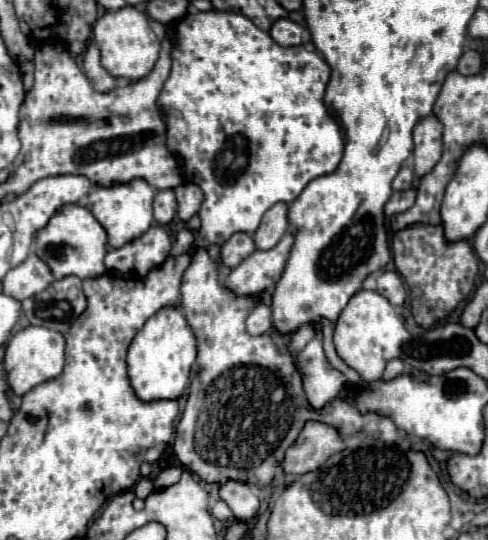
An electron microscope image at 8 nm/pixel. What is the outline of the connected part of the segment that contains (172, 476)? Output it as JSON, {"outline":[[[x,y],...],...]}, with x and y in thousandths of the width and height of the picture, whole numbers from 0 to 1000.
{"outline":[[[346,865],[346,869],[330,872],[330,876],[326,876],[326,883],[318,887],[318,906],[338,906],[338,902],[346,902],[346,898],[363,894],[363,891],[367,891],[367,883],[371,883],[371,876],[375,876],[375,869],[371,869],[371,865]]]}

